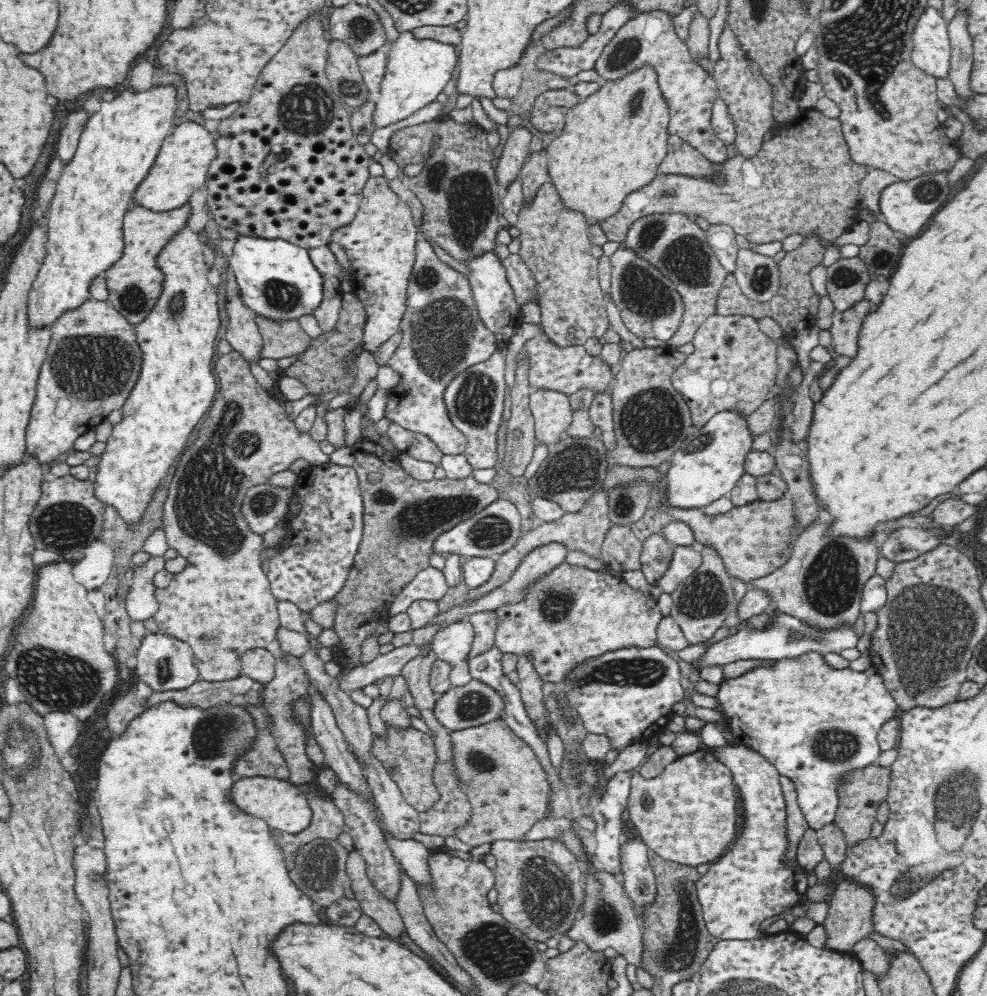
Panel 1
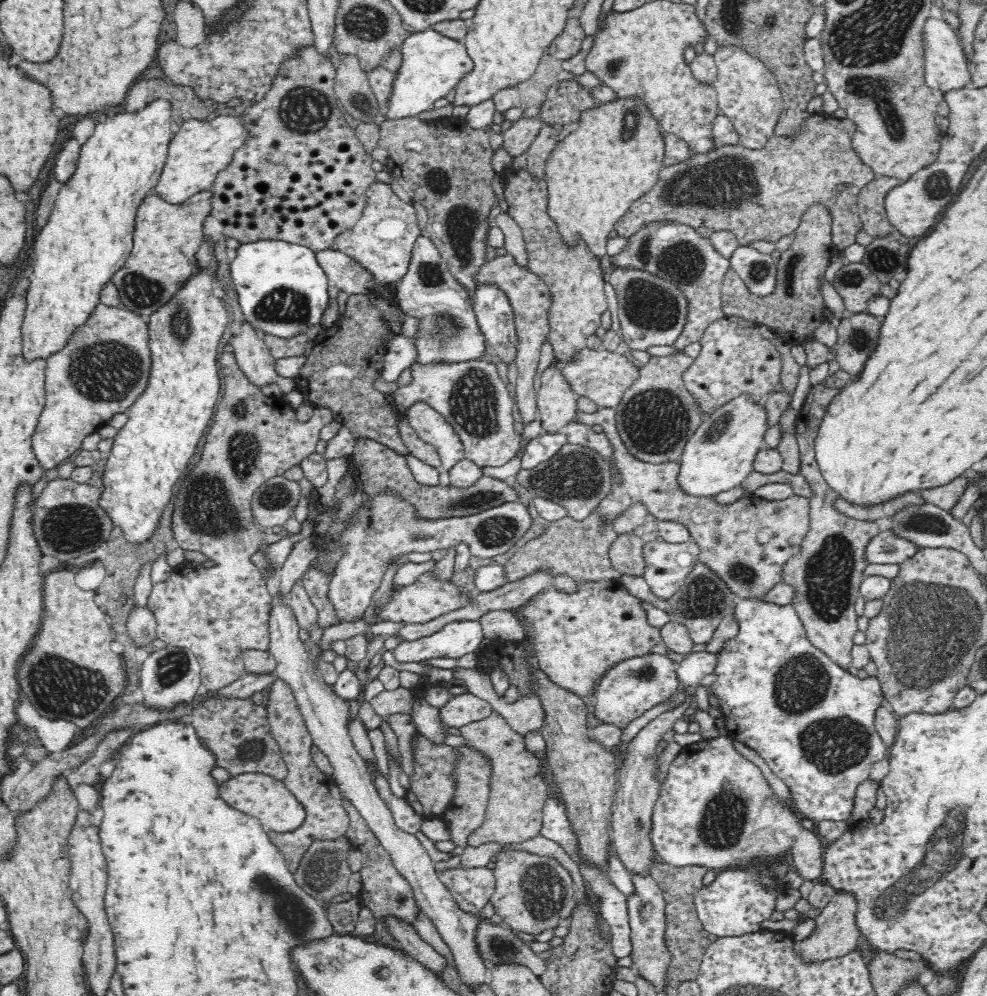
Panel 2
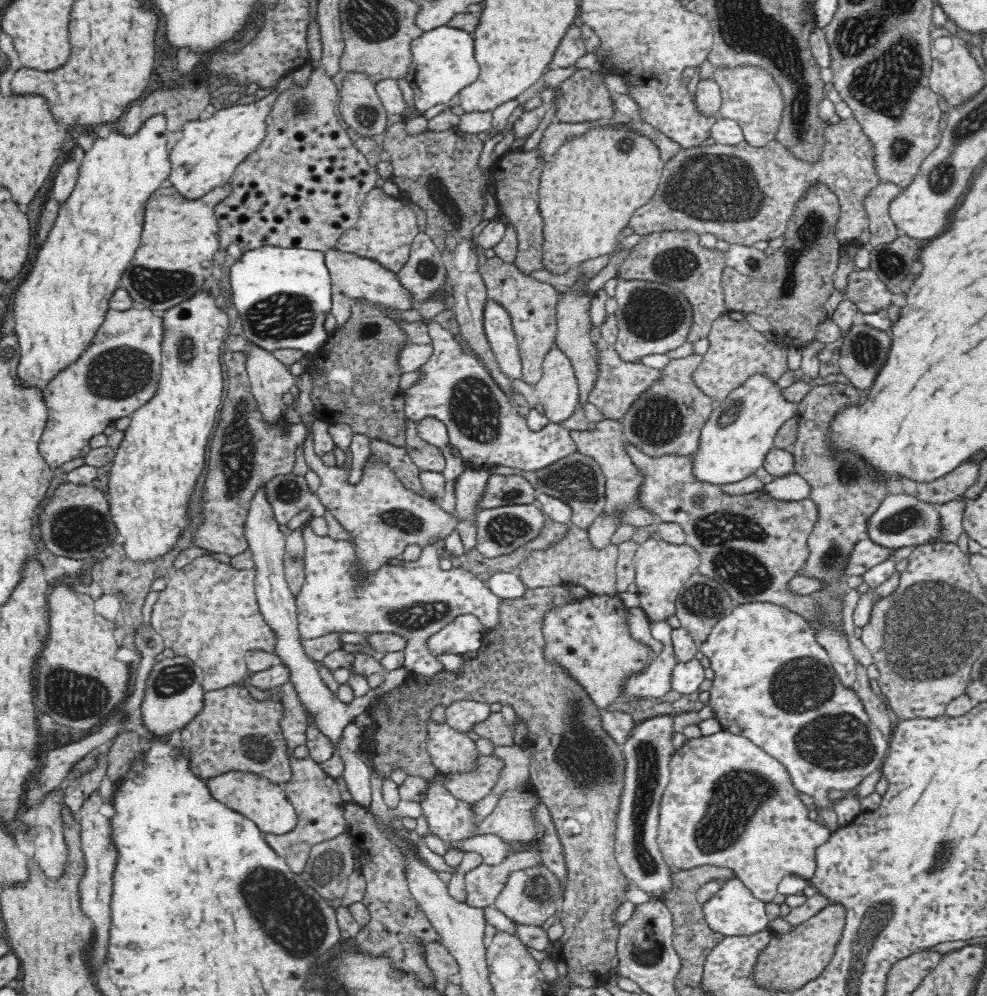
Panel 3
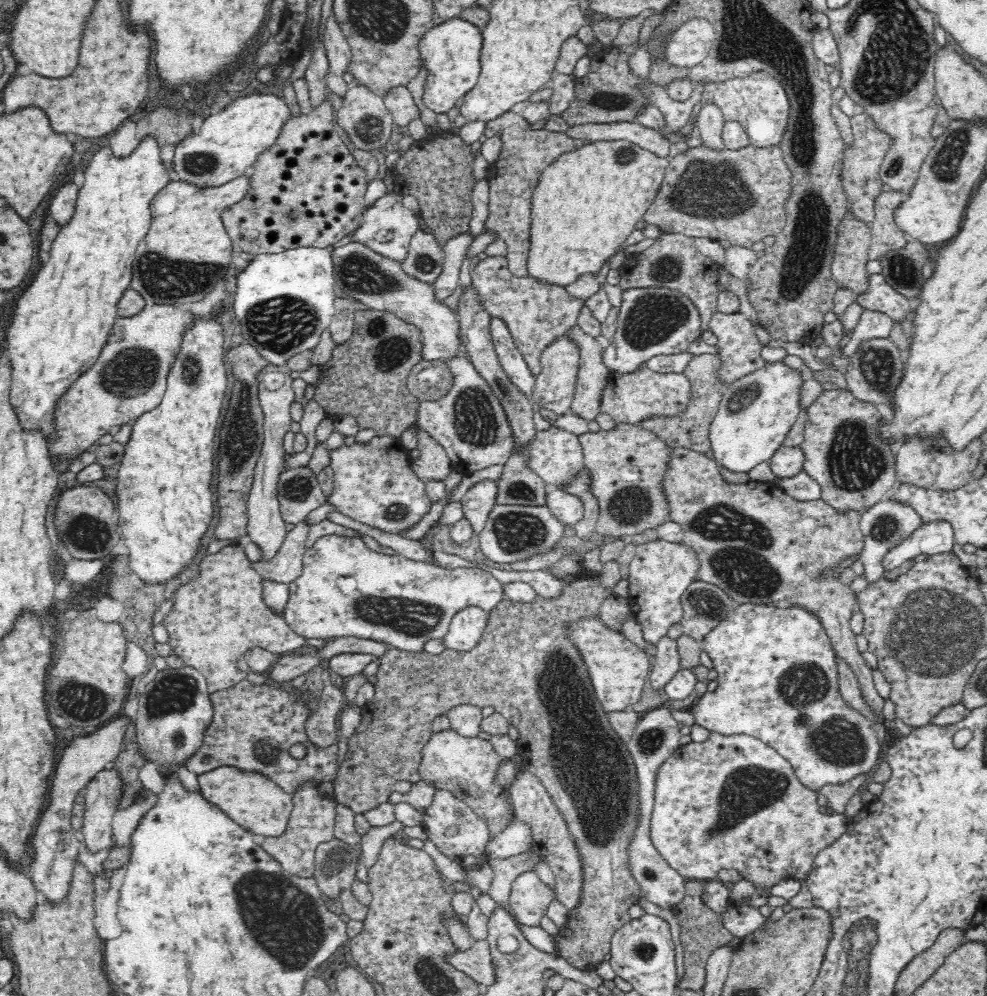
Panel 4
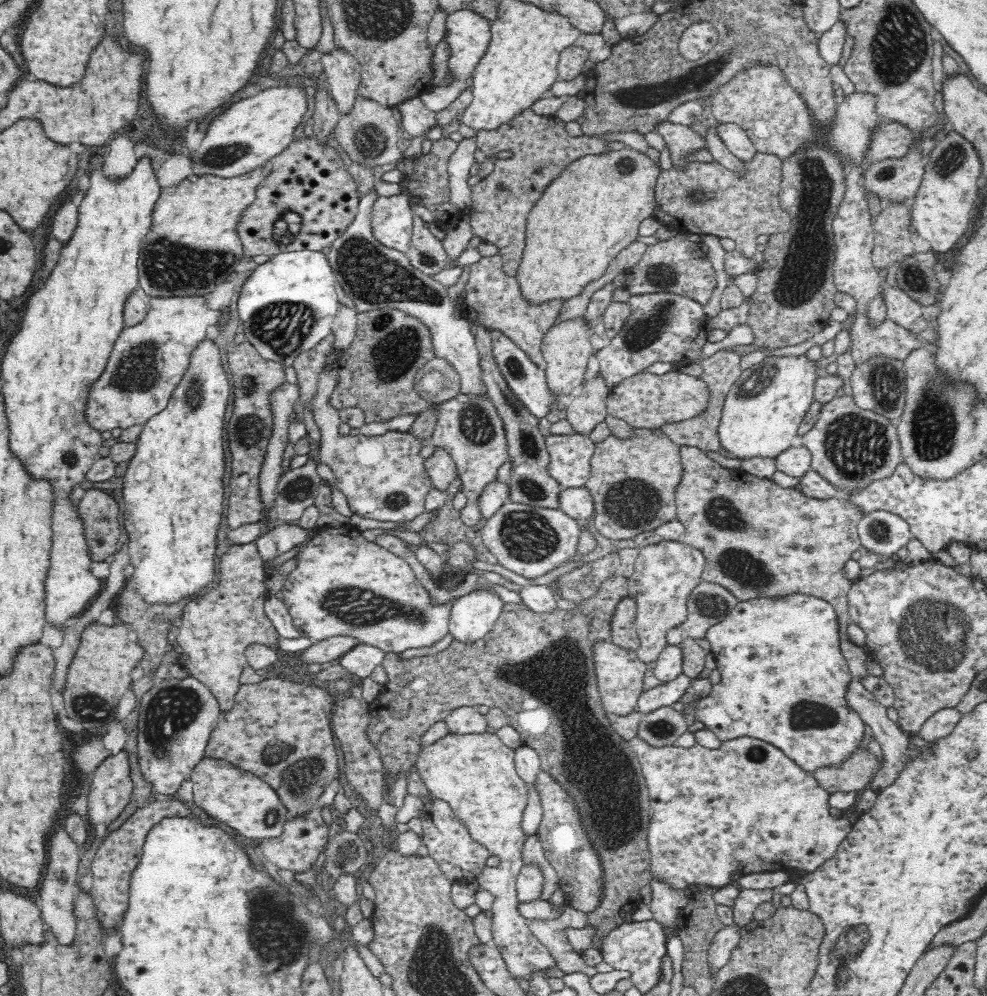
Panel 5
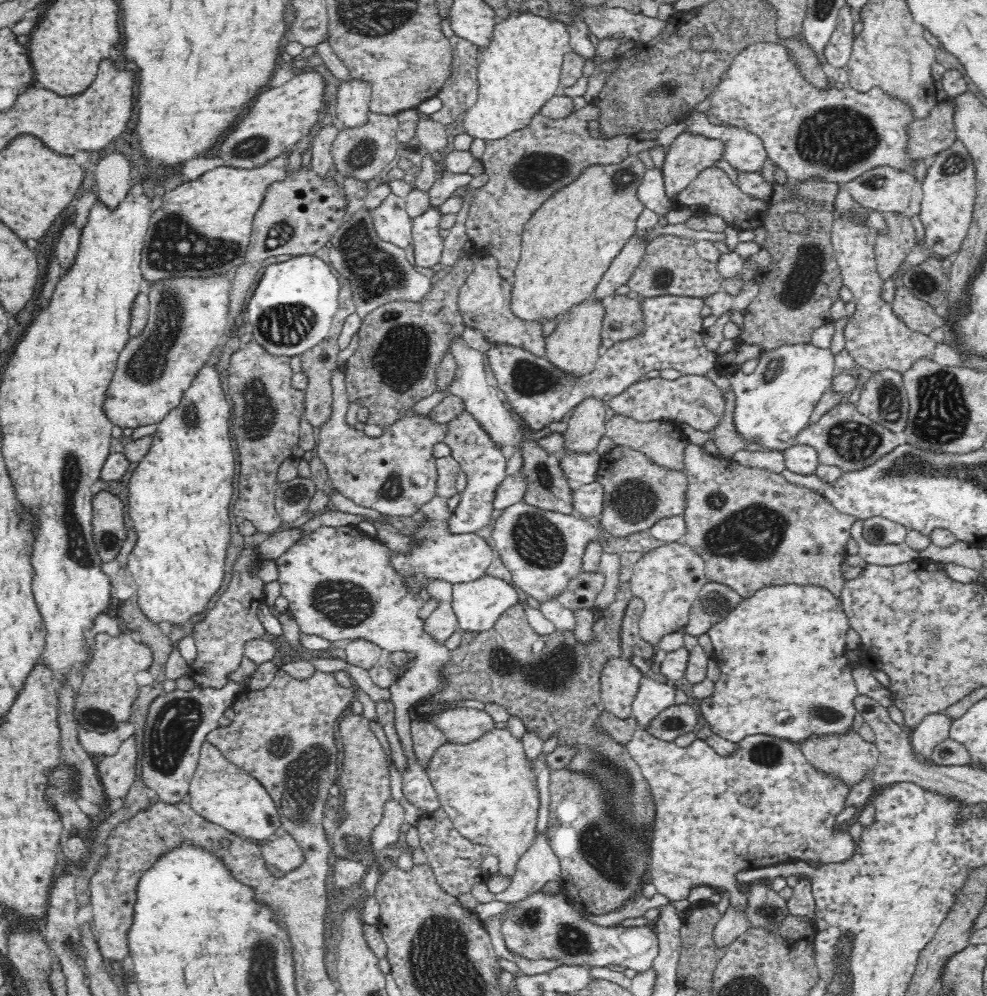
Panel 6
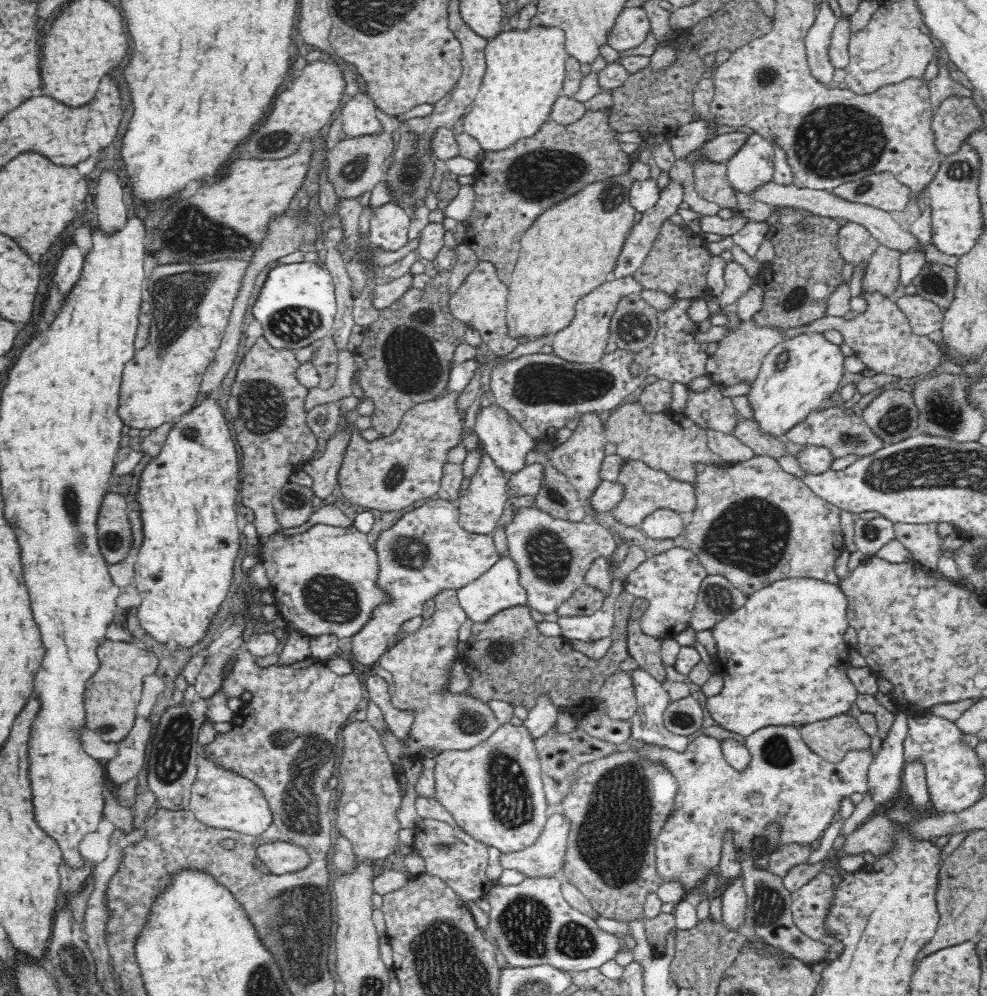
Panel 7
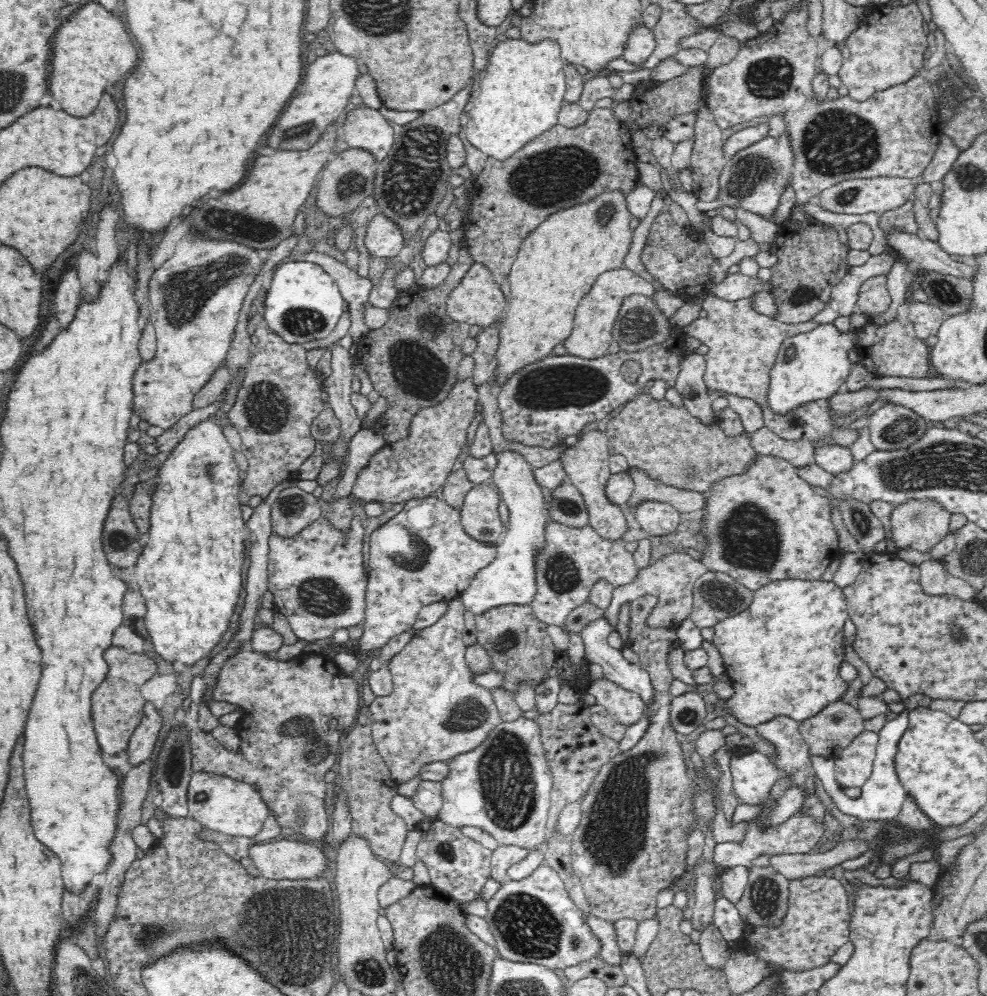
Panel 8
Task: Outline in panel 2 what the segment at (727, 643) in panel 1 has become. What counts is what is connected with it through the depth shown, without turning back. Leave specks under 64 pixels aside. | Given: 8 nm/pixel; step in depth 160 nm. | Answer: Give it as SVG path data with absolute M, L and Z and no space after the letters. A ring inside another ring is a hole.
M701 651L686 655L677 662L677 678L683 687L700 687L702 678L714 673L716 668L716 653Z

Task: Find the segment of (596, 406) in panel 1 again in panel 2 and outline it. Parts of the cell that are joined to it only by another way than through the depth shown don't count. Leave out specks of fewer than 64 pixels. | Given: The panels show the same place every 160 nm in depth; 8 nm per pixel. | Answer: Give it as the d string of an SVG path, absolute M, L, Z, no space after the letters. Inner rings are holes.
M599 408L594 414L577 411L572 421L602 426L620 471L618 482L612 483L612 490L595 509L601 530L613 526L630 506L644 505L652 518L674 521L689 530L690 540L700 549L699 563L717 574L737 600L764 598L776 584L783 582L786 562L800 552L803 538L810 530L808 498L794 495L786 500L766 501L752 492L724 504L716 501L715 495L692 495L680 485L680 462L651 464L635 458L628 451L617 429L615 409Z

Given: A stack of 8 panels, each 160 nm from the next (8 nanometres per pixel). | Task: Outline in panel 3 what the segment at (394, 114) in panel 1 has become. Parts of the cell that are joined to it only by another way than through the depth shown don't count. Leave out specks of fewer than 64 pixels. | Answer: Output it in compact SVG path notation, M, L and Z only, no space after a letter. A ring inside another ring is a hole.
M442 25L423 33L411 42L412 64L408 70L407 81L414 90L414 108L425 113L438 104L448 108L452 96L476 82L480 65L475 57L475 38L471 31L460 27Z

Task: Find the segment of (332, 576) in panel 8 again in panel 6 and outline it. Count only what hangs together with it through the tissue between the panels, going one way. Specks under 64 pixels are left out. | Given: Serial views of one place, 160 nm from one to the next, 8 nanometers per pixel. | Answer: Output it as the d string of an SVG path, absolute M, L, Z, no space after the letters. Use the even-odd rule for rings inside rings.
M320 526L311 533L303 534L301 539L291 546L277 559L278 584L281 595L288 599L287 612L296 619L300 630L306 634L315 634L328 641L352 640L364 638L383 648L385 653L398 651L416 653L417 660L411 670L396 684L390 686L391 700L395 705L395 726L398 737L408 758L408 770L402 774L402 790L408 803L423 812L436 812L440 810L441 803L432 786L431 780L422 767L417 763L412 750L410 733L411 718L409 710L418 703L443 693L447 688L447 680L443 676L446 666L449 666L452 655L451 650L445 645L433 641L423 632L423 620L417 617L417 610L422 608L425 601L420 596L413 596L401 584L389 565L389 548L377 538L367 537L356 526Z

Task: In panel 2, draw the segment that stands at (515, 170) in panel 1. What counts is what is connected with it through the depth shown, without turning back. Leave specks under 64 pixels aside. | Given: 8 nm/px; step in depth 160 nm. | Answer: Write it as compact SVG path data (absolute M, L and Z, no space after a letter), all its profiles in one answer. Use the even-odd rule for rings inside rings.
M539 115L532 116L532 118L521 117L516 121L512 121L512 125L508 130L502 132L502 147L512 157L526 153L543 125L544 122Z

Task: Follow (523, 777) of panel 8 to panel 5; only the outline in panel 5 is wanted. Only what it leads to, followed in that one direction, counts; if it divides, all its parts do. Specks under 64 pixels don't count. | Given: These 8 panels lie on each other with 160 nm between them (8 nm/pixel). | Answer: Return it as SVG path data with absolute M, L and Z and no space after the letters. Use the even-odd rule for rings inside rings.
M494 731L476 735L448 734L430 746L421 748L418 773L424 779L432 799L448 802L453 816L468 834L492 855L500 858L498 867L485 866L478 876L481 893L490 893L492 905L492 946L502 954L515 978L529 979L534 969L549 968L555 962L549 950L534 936L528 920L518 911L516 878L522 864L522 848L529 837L524 831L523 816L529 802L529 790L515 765L515 749L506 746Z

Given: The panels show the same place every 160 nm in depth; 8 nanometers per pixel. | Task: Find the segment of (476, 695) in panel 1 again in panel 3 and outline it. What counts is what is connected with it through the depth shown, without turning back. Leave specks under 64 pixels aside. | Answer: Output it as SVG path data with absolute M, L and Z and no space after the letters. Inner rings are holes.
M457 701L445 708L446 723L462 733L474 731L474 726L486 720L491 713L488 704L473 701Z

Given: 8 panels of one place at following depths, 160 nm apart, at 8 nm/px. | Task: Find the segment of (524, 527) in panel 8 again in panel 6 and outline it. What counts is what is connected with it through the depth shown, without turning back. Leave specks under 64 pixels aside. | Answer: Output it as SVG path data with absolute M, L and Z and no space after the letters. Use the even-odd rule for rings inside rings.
M463 338L452 342L452 350L449 352L454 353L457 362L454 378L444 387L444 390L440 390L440 392L436 390L434 394L416 402L407 413L412 413L412 410L415 410L416 413L430 413L432 408L438 406L444 398L462 398L467 412L474 417L483 432L489 435L489 440L497 449L502 450L506 446L520 449L520 446L526 441L537 441L549 435L548 430L540 430L540 432L529 430L526 425L522 425L518 419L514 418L513 412L506 406L505 399L497 387L486 380L484 353L464 346ZM484 575L482 578L478 578L478 580L452 584L452 586L452 608L458 617L459 628L462 632L478 632L492 628L493 624L505 610L520 602L518 590L512 584L508 584L506 580L496 578L496 576Z

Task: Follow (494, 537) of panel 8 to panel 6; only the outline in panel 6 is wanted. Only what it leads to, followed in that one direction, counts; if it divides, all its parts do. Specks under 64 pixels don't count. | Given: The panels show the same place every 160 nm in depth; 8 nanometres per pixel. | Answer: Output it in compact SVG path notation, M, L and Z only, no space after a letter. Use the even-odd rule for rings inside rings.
M464 412L458 418L448 422L448 436L444 443L450 447L450 456L458 461L462 472L467 475L467 485L460 494L460 502L450 518L452 533L475 533L480 528L486 528L492 522L495 492L499 489L500 483L508 476L507 459L502 455L501 450L492 444L489 435L483 432L474 417L468 412Z

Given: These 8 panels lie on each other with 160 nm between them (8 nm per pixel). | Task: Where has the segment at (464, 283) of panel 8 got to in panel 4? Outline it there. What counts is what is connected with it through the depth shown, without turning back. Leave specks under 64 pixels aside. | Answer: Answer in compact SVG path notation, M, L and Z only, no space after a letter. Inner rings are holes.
M490 256L476 264L471 271L471 282L477 294L477 301L491 319L500 319L508 328L515 345L535 375L542 368L542 351L553 339L567 334L577 325L580 309L584 305L581 300L572 298L565 288L541 285L529 275L517 277L510 272L506 258L502 256Z

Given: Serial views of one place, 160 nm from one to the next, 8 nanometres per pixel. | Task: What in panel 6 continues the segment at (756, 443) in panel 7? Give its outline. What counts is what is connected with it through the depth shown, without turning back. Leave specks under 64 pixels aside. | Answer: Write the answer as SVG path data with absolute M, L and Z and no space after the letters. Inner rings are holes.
M726 391L724 392L724 398L726 399L724 418L722 418L722 422L710 433L716 437L718 447L722 451L721 456L723 458L731 458L733 452L752 449L755 446L747 438L744 438L744 435L736 427L734 410L736 408L735 394L732 391Z

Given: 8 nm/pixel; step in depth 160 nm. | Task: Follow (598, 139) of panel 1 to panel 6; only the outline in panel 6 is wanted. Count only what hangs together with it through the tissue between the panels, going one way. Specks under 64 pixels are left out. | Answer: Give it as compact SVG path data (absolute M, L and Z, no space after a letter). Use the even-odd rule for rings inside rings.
M628 156L628 158L624 158L622 162L608 164L608 166L592 166L592 168L584 170L584 174L582 174L581 178L576 183L573 183L572 186L568 186L568 188L564 188L564 190L560 190L558 194L554 194L554 198L550 199L550 202L544 202L543 206L540 206L540 209L536 210L536 213L524 226L524 231L521 235L521 256L518 266L515 269L513 281L511 282L509 307L516 318L523 322L544 324L548 322L548 320L554 320L554 318L560 318L564 314L568 314L573 306L580 304L582 301L593 298L596 286L600 284L604 273L608 270L610 264L612 264L612 260L620 254L620 250L622 250L630 236L636 234L636 222L644 210L644 207L642 207L642 204L638 201L638 197L636 197L636 192L638 192L638 188L642 183L646 171L647 169L644 163L642 163L637 156Z

